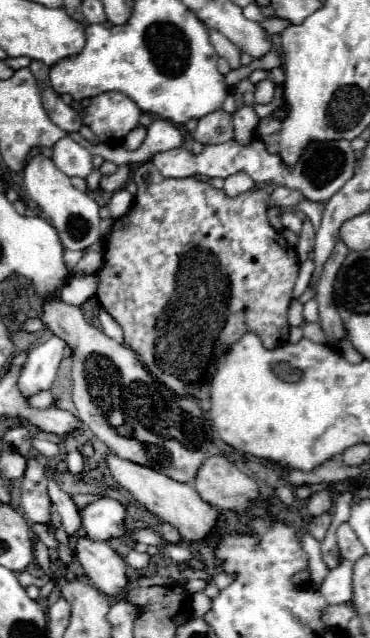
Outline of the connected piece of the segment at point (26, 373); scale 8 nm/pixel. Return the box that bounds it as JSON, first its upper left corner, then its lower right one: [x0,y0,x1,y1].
[19,336,65,396]

